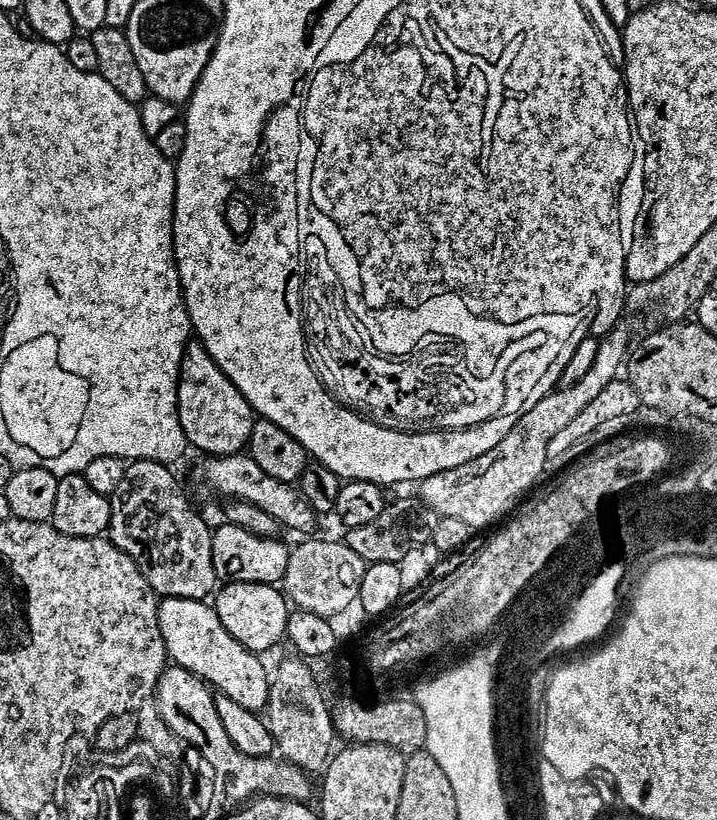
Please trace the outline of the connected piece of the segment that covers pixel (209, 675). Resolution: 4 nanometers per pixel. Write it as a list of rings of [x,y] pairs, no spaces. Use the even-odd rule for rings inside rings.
[[[198,598],[195,604],[163,604],[160,606],[160,629],[168,647],[168,655],[181,668],[196,673],[217,693],[229,696],[236,703],[251,709],[250,700],[256,700],[256,676],[260,669],[256,662],[261,658],[256,655],[248,660],[249,649],[229,632],[220,632],[222,624],[216,624],[220,617],[211,603],[206,604]]]

